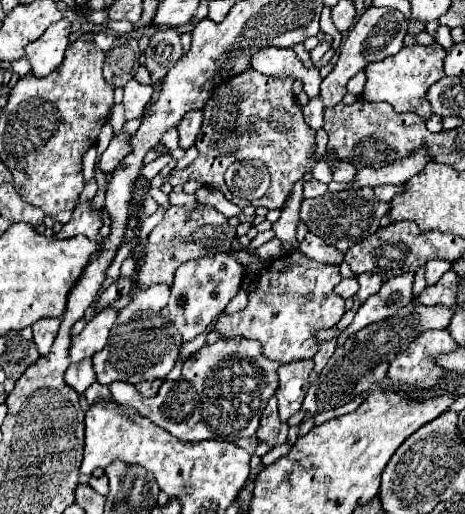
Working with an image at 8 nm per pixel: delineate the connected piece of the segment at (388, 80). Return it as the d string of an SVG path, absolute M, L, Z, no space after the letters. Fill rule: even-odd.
M437 42L431 46L421 46L421 44L403 46L399 54L379 62L371 62L363 68L367 80L365 80L361 98L365 102L389 102L393 110L399 114L417 112L421 118L429 118L431 108L427 106L425 92L427 92L427 86L431 86L433 82L445 76L443 60L445 60L445 50Z

